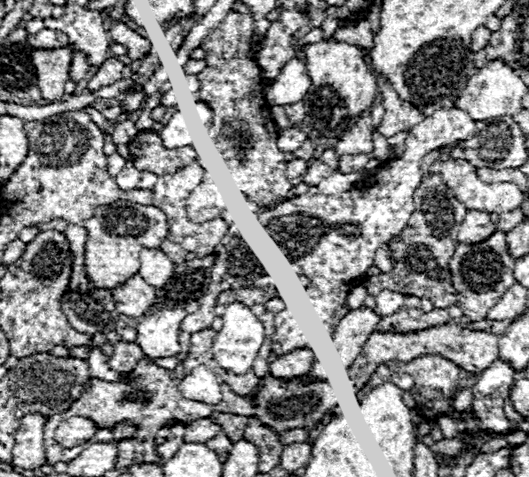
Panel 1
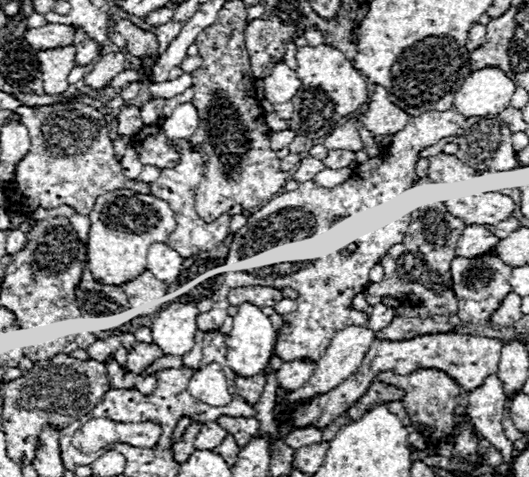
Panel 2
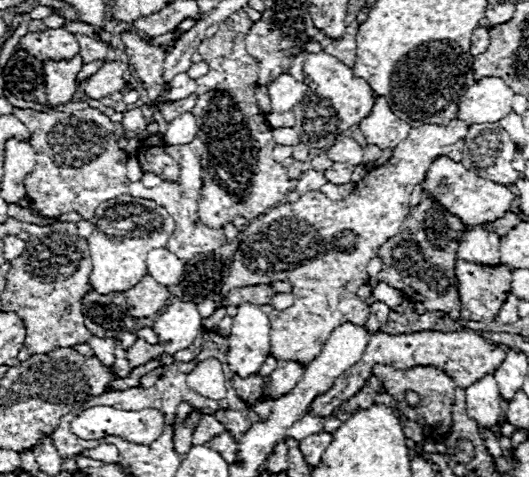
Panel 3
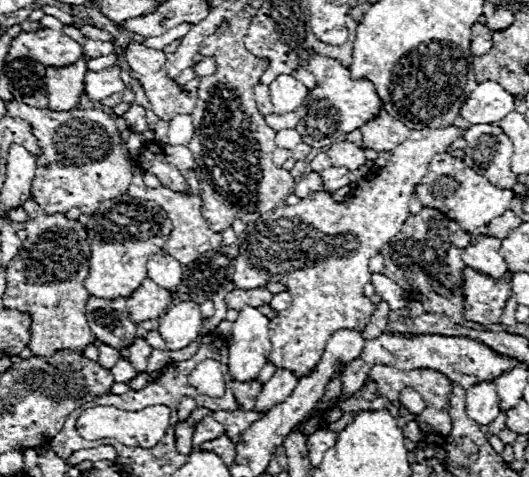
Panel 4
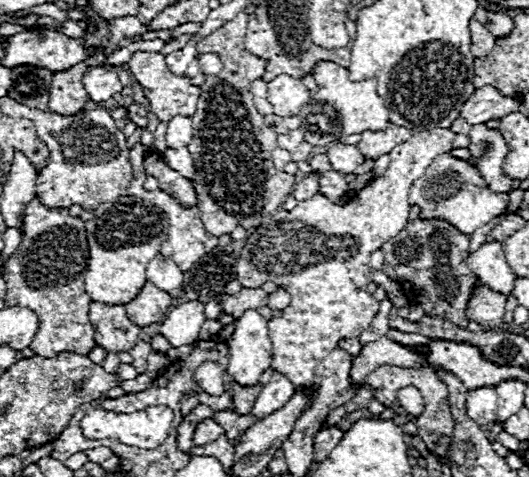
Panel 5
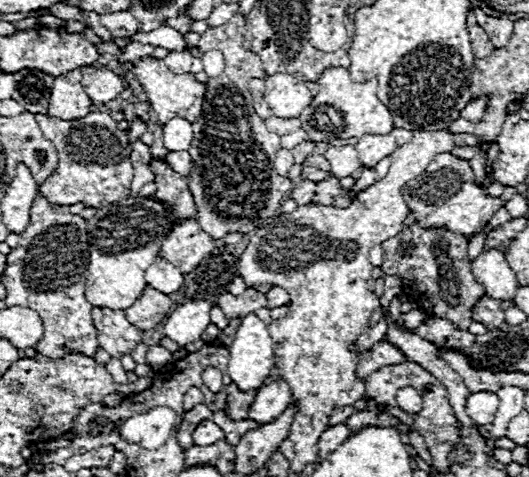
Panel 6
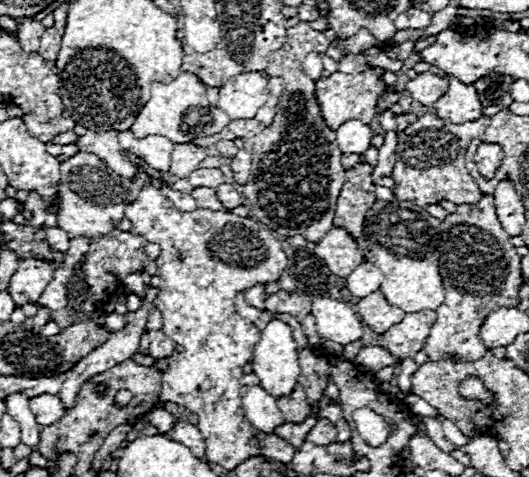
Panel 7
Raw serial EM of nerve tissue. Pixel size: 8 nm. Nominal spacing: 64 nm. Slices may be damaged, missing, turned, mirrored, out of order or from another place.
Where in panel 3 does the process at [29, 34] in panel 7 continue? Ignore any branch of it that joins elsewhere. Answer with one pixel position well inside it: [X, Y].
[497, 14]

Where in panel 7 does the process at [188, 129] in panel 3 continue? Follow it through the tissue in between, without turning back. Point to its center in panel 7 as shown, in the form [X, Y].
[353, 137]

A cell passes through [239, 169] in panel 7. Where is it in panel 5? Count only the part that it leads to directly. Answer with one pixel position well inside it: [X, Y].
[282, 157]

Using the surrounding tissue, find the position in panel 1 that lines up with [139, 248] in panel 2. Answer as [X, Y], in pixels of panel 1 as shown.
[131, 256]

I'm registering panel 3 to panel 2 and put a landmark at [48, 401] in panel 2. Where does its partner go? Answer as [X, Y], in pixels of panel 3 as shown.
[44, 389]

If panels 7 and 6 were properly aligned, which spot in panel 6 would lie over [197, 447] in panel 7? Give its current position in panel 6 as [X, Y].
[331, 447]

